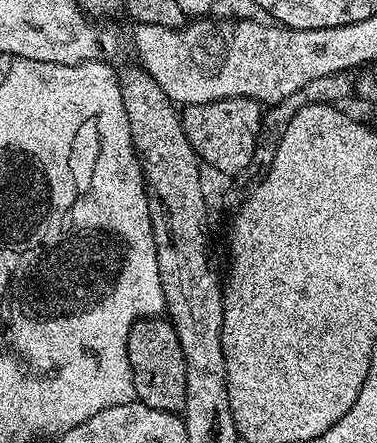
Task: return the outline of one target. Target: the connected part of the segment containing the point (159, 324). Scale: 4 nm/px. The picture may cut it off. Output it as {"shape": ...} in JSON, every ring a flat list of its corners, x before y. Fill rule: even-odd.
{"shape":[[162,316,136,321,127,336,127,358,137,400,157,411,179,413,185,403,185,355,170,320]]}

